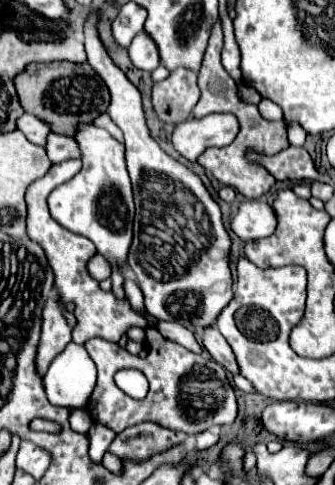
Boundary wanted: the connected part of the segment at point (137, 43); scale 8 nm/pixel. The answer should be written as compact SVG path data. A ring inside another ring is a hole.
M143 30L133 38L129 56L131 56L131 62L139 70L153 72L159 66L159 50L157 50L155 42L151 42L151 38L147 38L147 34L143 34Z

